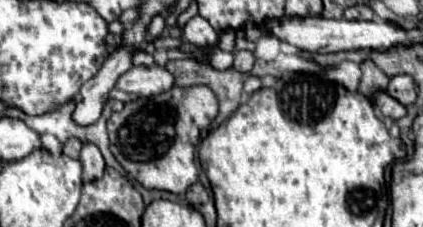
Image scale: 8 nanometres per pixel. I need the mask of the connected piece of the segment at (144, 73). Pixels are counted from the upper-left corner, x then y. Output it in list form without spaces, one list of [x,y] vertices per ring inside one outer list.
[[[162,65],[132,67],[118,79],[114,89],[110,91],[110,99],[128,103],[136,97],[154,97],[158,93],[164,93],[166,89],[172,89],[174,83],[176,77]]]

